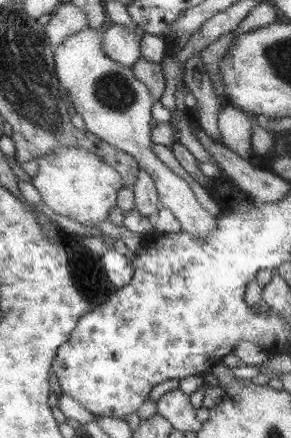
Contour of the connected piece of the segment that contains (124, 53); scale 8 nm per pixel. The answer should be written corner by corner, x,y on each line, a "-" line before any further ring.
108,24
103,31
102,50
112,60
132,67
141,57
141,40
124,25

